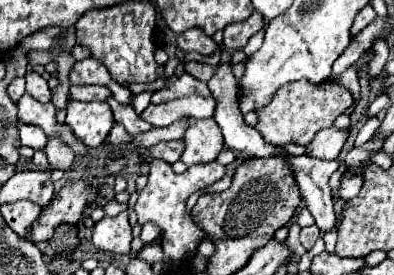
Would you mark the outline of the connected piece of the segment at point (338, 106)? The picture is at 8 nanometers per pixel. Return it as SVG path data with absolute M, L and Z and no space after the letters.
M304 79L290 83L286 87L280 87L272 101L258 109L258 123L256 129L264 135L264 141L272 145L286 145L286 143L298 143L298 145L308 145L318 131L332 127L334 119L344 113L352 105L352 95L346 87L338 83L320 83L312 85Z

